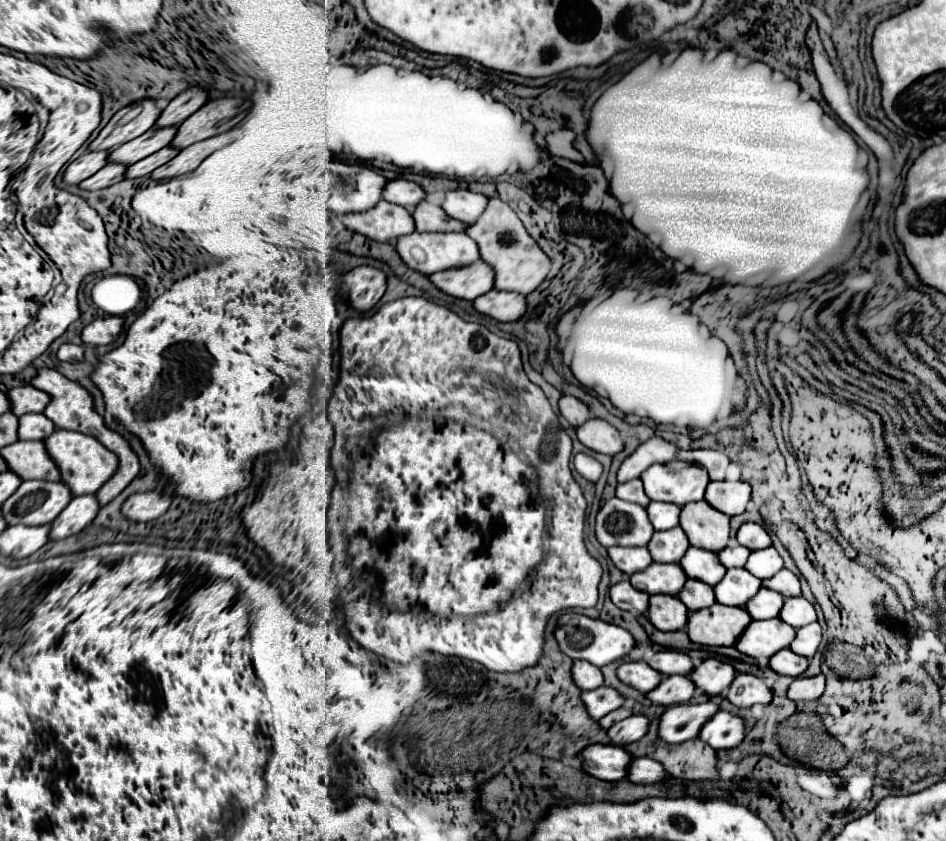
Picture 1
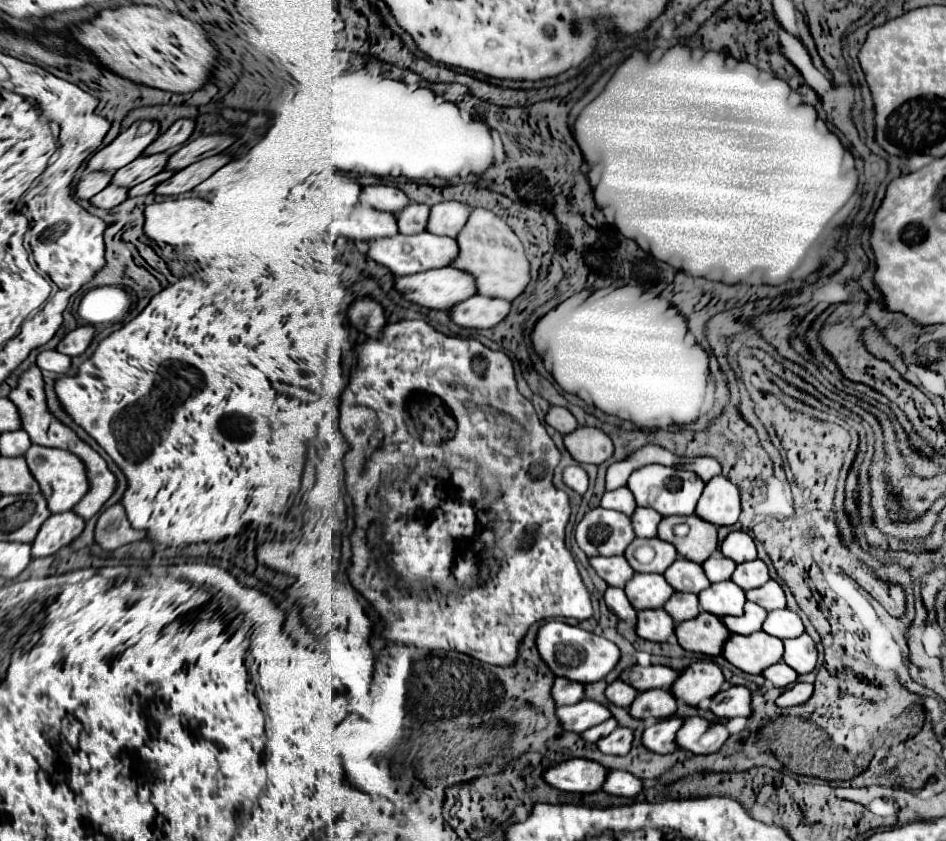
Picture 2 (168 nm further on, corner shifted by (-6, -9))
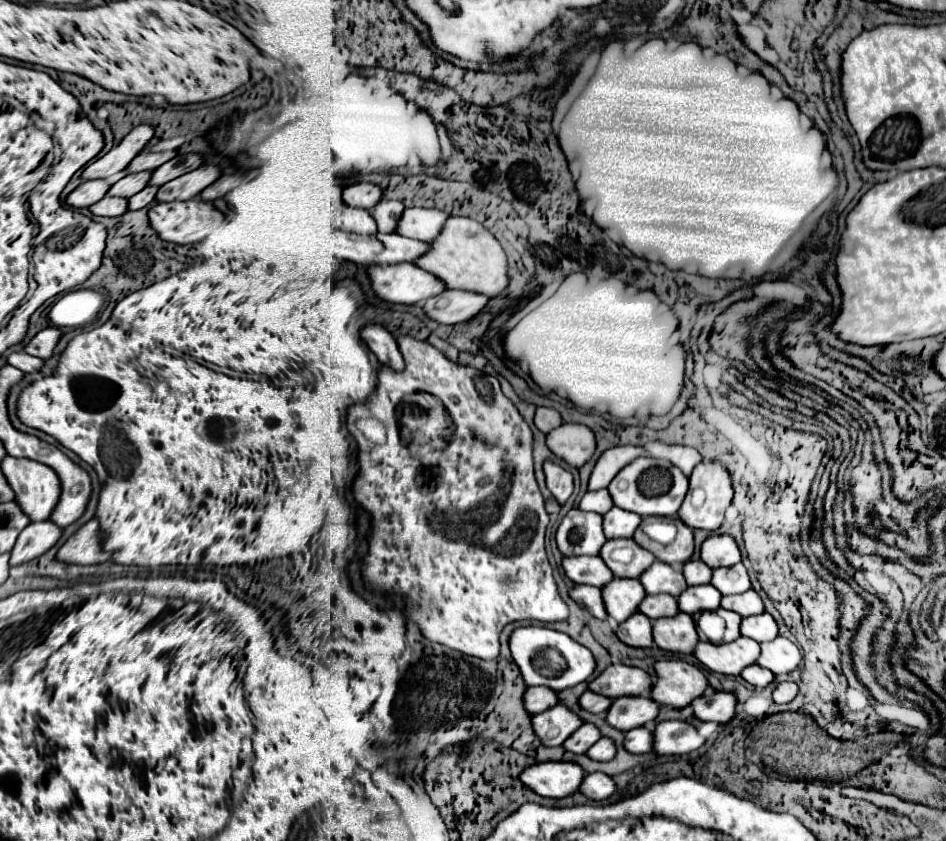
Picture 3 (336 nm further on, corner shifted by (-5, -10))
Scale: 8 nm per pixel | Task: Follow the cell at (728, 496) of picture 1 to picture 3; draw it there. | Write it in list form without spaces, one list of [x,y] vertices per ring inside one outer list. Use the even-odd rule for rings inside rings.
[[[703,461],[701,465],[697,465],[697,469],[693,469],[689,477],[689,497],[685,497],[685,505],[681,505],[679,519],[693,529],[717,531],[725,519],[725,509],[729,507],[731,499],[733,499],[733,487],[727,469],[717,463]]]

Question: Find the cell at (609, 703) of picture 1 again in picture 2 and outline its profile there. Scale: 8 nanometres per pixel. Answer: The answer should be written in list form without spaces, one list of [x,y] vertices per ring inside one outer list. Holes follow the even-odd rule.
[[[580,700],[572,706],[560,706],[556,710],[558,722],[562,724],[562,730],[566,732],[584,732],[604,720],[608,720],[612,714],[606,706],[592,702],[592,700]]]

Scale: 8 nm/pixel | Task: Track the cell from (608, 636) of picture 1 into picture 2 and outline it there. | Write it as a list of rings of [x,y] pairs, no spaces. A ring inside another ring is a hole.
[[[546,622],[536,632],[536,644],[538,652],[542,654],[542,660],[554,672],[554,676],[562,676],[580,684],[590,684],[596,680],[602,680],[620,660],[620,650],[610,640],[596,636],[592,632],[586,632],[578,626],[568,626],[564,622]]]

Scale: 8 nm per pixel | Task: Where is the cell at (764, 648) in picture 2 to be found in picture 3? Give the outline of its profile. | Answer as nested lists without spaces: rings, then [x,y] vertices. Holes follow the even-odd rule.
[[[739,637],[731,643],[701,641],[695,657],[711,671],[723,675],[739,675],[745,667],[757,663],[761,645],[749,637]]]

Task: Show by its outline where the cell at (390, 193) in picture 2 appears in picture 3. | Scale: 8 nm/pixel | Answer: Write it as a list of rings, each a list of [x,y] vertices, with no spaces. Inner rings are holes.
[[[355,183],[345,187],[343,201],[349,207],[361,207],[361,209],[373,209],[383,199],[383,189],[375,183]]]

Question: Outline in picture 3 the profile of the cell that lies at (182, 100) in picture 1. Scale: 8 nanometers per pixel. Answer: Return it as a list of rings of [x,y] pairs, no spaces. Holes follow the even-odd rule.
[[[175,149],[173,151],[159,151],[159,153],[139,153],[121,175],[137,173],[137,171],[155,171],[159,165],[163,165],[169,159],[173,159],[175,155],[177,155]]]

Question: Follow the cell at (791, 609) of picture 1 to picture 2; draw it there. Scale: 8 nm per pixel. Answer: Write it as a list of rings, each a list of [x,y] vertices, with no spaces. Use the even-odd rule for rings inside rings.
[[[786,608],[768,612],[766,624],[762,624],[762,630],[766,630],[770,636],[780,638],[780,640],[796,638],[796,636],[804,634],[804,626],[802,626],[802,620],[798,618],[798,614],[786,610]]]

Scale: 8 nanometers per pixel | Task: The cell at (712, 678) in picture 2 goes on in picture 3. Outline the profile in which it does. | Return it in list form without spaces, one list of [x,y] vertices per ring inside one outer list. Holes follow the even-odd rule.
[[[681,659],[657,661],[655,663],[657,681],[653,685],[651,697],[659,705],[673,705],[675,709],[687,707],[693,699],[701,697],[709,687],[707,675]]]

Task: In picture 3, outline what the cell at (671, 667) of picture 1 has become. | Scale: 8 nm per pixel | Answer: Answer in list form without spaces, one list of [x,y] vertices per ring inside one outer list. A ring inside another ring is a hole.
[[[609,665],[597,679],[589,683],[589,689],[611,699],[625,695],[647,695],[651,697],[653,677],[637,667],[629,665]]]

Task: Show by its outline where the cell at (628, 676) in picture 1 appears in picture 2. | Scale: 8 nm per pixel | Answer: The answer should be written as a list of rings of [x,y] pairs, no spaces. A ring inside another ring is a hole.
[[[616,680],[616,682],[608,684],[608,688],[604,690],[604,696],[606,696],[612,704],[622,706],[622,708],[628,708],[628,704],[634,702],[634,698],[638,696],[638,692],[634,692],[634,688],[630,688],[626,682]]]

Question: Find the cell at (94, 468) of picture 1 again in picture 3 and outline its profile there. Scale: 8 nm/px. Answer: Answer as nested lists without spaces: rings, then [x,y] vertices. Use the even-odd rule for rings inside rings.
[[[5,457],[1,463],[9,485],[17,493],[17,503],[31,521],[45,521],[61,499],[61,479],[45,463],[31,461],[27,457]]]

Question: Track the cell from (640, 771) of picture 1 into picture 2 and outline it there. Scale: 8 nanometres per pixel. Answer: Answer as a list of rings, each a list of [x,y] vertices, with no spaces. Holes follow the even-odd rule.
[[[610,770],[606,774],[606,782],[602,784],[602,790],[614,796],[636,796],[642,790],[642,782],[628,772]]]

